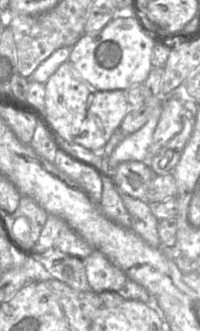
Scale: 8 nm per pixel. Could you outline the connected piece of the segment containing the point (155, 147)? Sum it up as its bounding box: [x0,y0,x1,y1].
[142,96,183,166]

